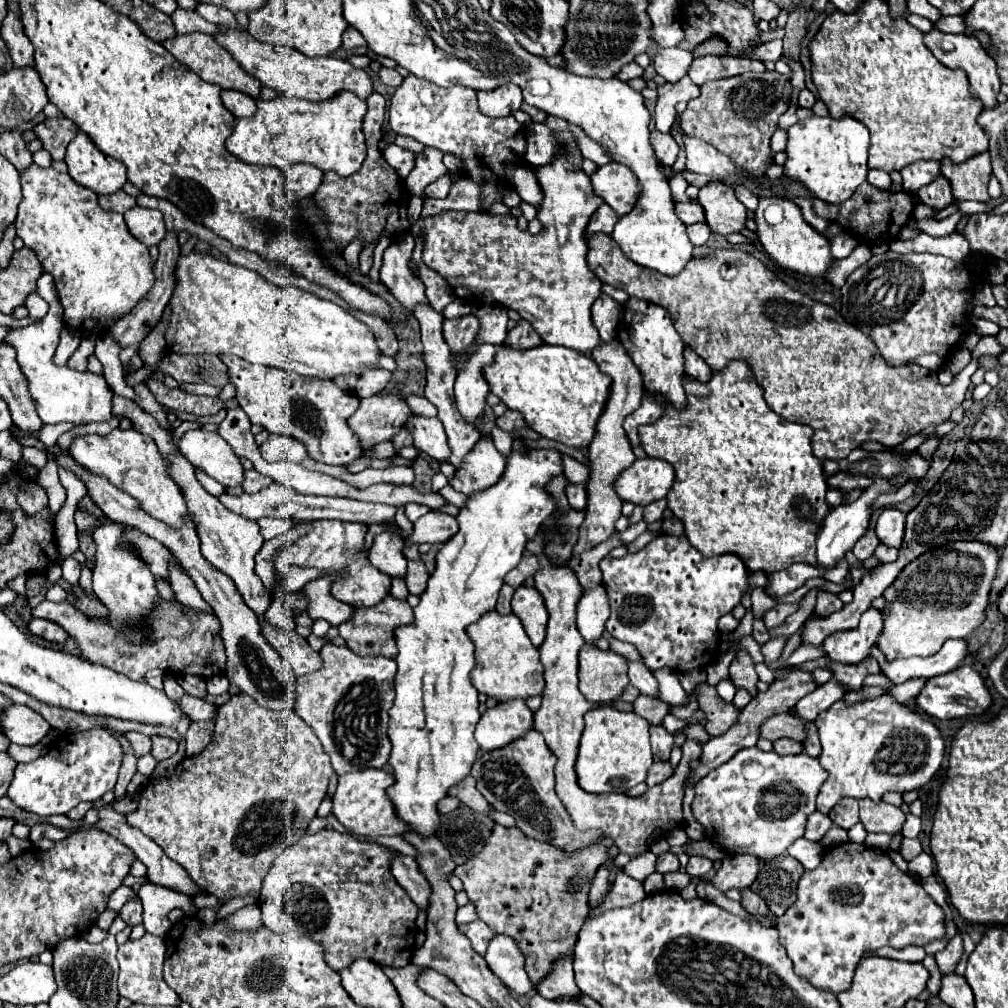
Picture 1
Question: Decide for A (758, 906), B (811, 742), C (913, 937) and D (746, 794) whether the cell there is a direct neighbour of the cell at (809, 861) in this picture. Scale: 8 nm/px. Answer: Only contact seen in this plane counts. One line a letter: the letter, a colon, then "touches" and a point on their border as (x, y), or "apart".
A: apart
B: apart
C: touches (819, 862)
D: touches (792, 843)

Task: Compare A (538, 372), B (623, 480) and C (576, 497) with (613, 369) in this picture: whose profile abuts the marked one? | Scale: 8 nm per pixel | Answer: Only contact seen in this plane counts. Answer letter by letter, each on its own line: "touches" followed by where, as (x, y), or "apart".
A: touches (605, 400)
B: touches (617, 478)
C: touches (586, 496)

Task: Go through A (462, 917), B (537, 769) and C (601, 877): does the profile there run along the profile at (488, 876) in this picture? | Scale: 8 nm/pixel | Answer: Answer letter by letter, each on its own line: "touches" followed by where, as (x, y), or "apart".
A: touches (475, 908)
B: touches (551, 844)
C: touches (592, 882)

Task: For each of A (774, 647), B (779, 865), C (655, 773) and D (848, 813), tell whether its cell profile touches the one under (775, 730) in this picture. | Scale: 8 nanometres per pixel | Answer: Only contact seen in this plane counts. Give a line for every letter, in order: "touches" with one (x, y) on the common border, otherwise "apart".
A: apart
B: apart
C: apart
D: apart

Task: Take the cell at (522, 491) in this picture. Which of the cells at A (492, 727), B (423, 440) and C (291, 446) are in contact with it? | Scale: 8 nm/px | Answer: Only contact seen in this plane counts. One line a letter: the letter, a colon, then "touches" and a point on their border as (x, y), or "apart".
A: touches (474, 733)
B: apart
C: apart

